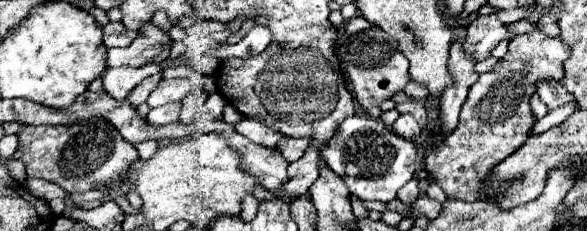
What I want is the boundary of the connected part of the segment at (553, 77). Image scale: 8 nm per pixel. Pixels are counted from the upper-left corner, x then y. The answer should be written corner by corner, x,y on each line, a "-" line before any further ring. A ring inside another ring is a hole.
535,29
513,37
513,41
509,41
507,55
495,63
493,71
479,75
461,107
457,129
425,159
429,175
435,177
435,183
445,191
447,199
473,203
481,197
481,193
477,193
477,181
481,181
481,177
485,177
497,161
503,161
509,153
513,153
513,149
519,149
533,133
537,117
533,115
529,101
537,91
537,83
561,81
567,57
569,49
561,37
549,37

